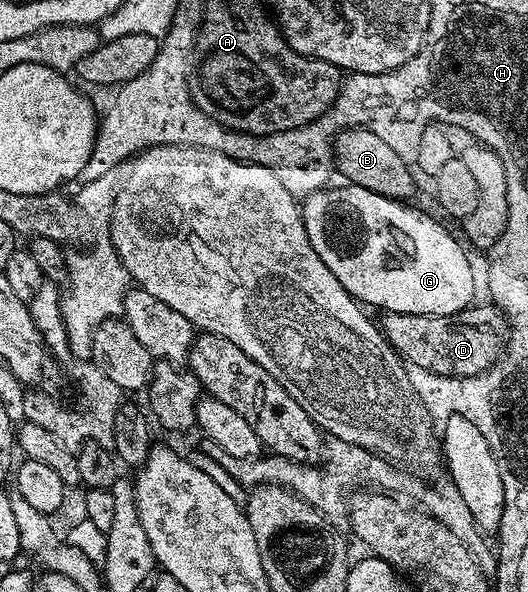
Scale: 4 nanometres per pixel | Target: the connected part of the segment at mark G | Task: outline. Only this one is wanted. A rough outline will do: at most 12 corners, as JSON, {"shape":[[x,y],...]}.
{"shape":[[343,184],[302,199],[356,302],[459,314],[475,270],[433,215]]}

